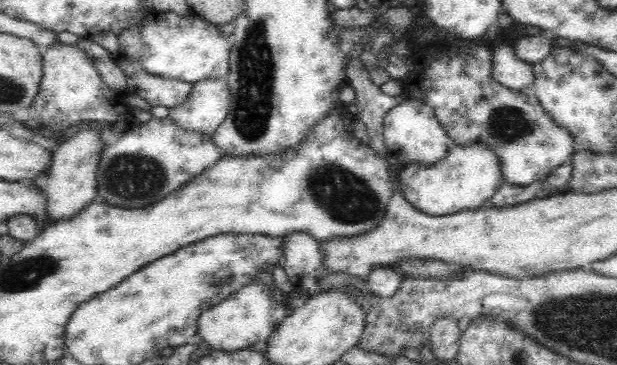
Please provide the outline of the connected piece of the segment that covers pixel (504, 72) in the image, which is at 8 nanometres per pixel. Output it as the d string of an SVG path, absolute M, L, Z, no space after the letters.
M502 41L492 49L492 77L504 87L520 91L533 83L533 68L521 61L514 47Z

